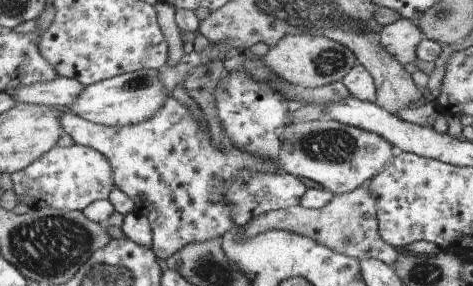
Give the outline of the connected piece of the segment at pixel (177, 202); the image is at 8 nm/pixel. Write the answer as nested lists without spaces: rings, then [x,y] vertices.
[[[173,97],[167,98],[165,104],[141,124],[131,126],[109,126],[88,121],[80,116],[61,113],[59,122],[63,131],[69,134],[77,145],[94,148],[106,155],[114,170],[114,182],[133,199],[135,211],[145,213],[152,226],[151,246],[161,260],[167,260],[178,253],[184,246],[192,242],[207,242],[207,240],[221,239],[234,225],[232,218],[233,205],[226,204],[227,190],[233,184],[235,173],[243,168],[255,172],[276,172],[271,167],[275,164],[234,148],[230,142],[224,140],[224,146],[217,147],[211,140],[205,115],[203,120],[193,114],[187,105],[180,103]]]

